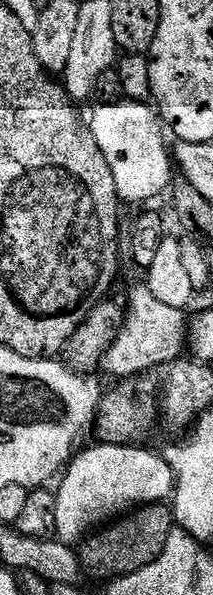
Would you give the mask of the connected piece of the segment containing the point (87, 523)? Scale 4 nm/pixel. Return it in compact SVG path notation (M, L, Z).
M94 444L91 450L73 455L61 475L62 483L56 486L58 498L54 520L57 541L81 543L87 535L105 527L111 520L139 506L165 503L173 495L174 473L165 457L142 448L138 444Z

